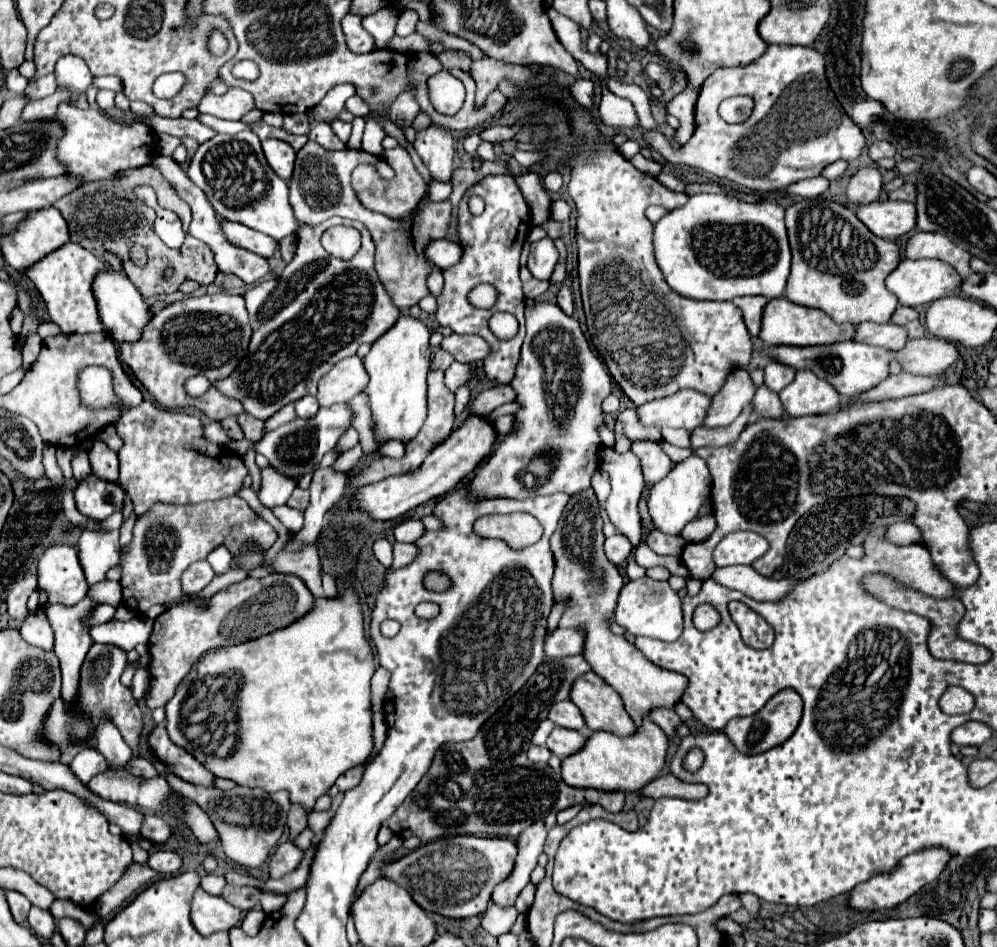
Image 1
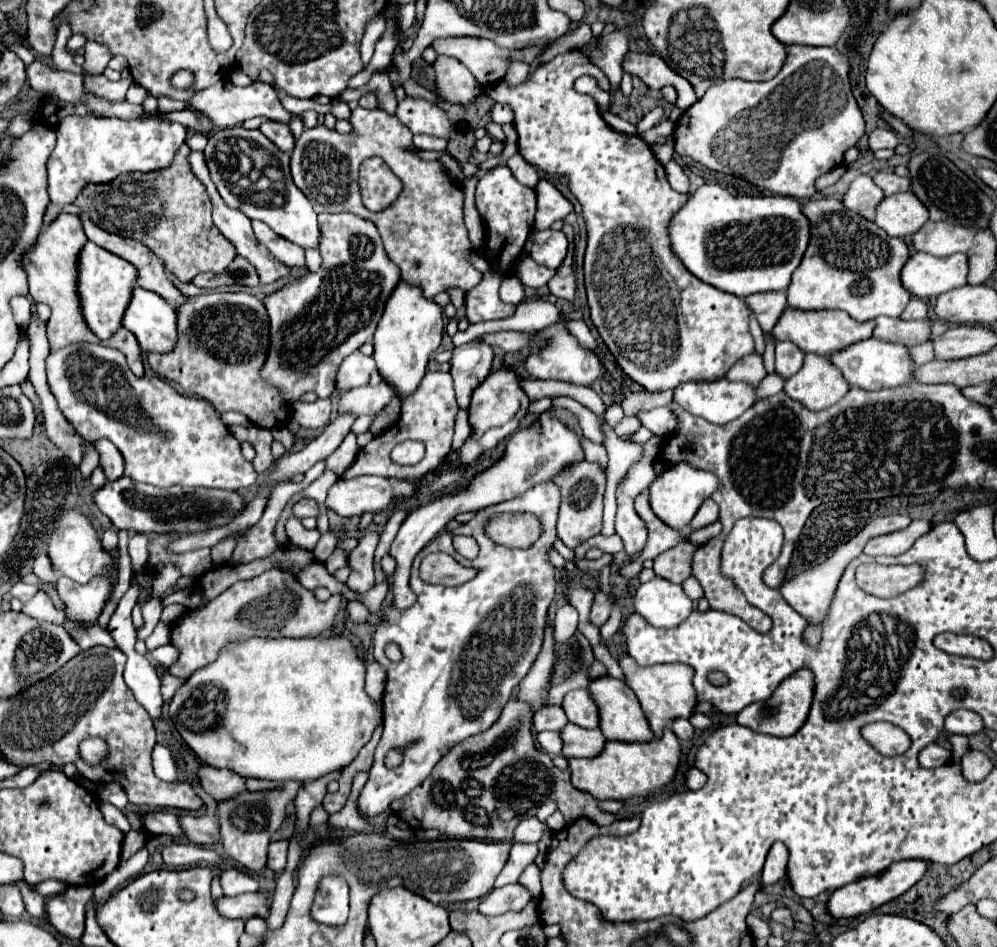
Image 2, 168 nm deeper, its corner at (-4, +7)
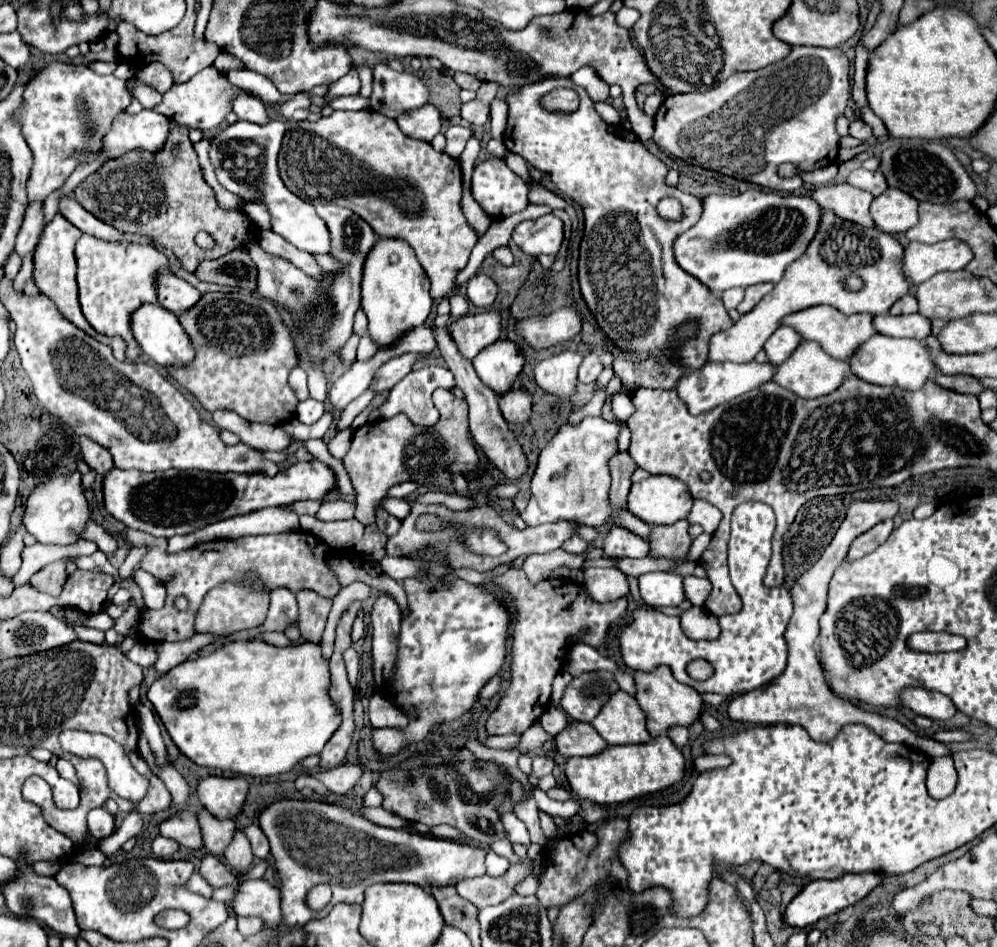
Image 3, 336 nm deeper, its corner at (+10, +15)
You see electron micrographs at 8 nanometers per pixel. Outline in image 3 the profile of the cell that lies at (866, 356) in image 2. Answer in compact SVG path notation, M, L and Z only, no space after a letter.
M874 335L868 339L856 355L850 359L850 369L860 379L874 383L874 385L888 385L888 387L900 387L900 389L920 389L928 379L938 375L938 367L934 365L932 353L928 351L924 341L918 339L894 339L886 335Z

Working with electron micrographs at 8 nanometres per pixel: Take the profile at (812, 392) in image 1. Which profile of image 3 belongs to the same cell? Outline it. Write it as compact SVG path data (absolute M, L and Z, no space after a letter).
M802 341L800 347L796 349L796 353L792 353L792 357L788 357L788 361L784 361L776 369L774 383L800 395L802 399L816 399L820 395L828 395L828 393L836 391L842 385L842 381L846 379L848 371L850 371L850 365L846 361L838 361L838 359L830 357L816 341Z

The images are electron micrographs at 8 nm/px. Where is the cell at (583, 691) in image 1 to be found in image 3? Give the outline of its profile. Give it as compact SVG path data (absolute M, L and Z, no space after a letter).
M624 691L604 705L592 721L592 727L608 741L608 745L648 743L652 739L646 729L646 713L636 705L636 699Z

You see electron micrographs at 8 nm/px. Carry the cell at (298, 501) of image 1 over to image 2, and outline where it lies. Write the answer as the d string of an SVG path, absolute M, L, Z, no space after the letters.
M302 497L300 501L294 503L292 513L294 513L294 517L298 517L298 519L302 519L302 517L316 517L316 515L318 515L318 505L316 505L314 499Z

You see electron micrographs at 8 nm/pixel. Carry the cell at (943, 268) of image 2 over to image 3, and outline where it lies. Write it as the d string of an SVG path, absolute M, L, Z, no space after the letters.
M948 239L934 245L910 243L904 251L902 271L912 283L920 285L940 271L964 269L972 257L972 249L960 239Z

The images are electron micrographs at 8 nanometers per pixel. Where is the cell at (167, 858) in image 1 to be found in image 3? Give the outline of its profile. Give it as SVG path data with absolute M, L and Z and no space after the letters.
M156 837L152 843L152 853L158 859L170 859L174 853L178 851L178 843L174 839L166 839L166 837Z

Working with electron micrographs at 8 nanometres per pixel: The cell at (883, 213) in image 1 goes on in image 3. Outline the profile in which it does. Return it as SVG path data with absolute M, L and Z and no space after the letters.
M888 187L872 201L870 215L880 231L890 235L904 233L918 223L918 201L908 193L900 193L900 189Z

